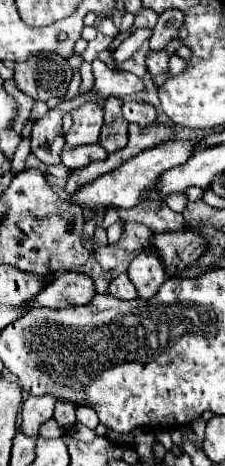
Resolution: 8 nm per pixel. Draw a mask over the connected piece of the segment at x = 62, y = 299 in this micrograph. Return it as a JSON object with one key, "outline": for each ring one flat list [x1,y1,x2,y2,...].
{"outline":[[63,273,55,279,55,283,45,285,41,293,31,301,33,307,51,307,51,309,63,309,63,307,75,307,75,305,87,305,95,297,95,285,93,279,85,273]]}

